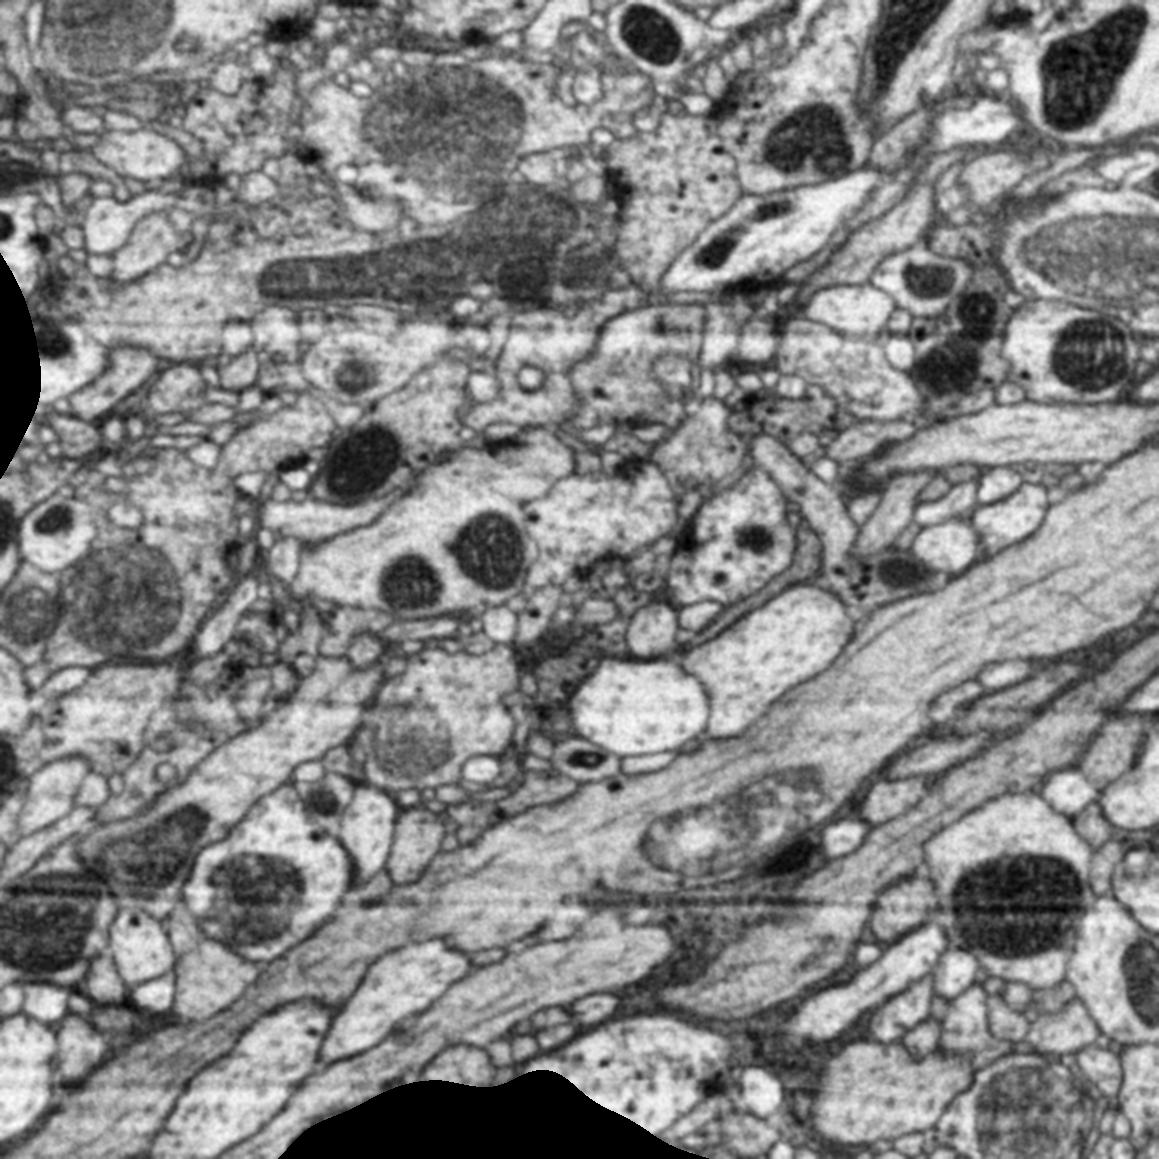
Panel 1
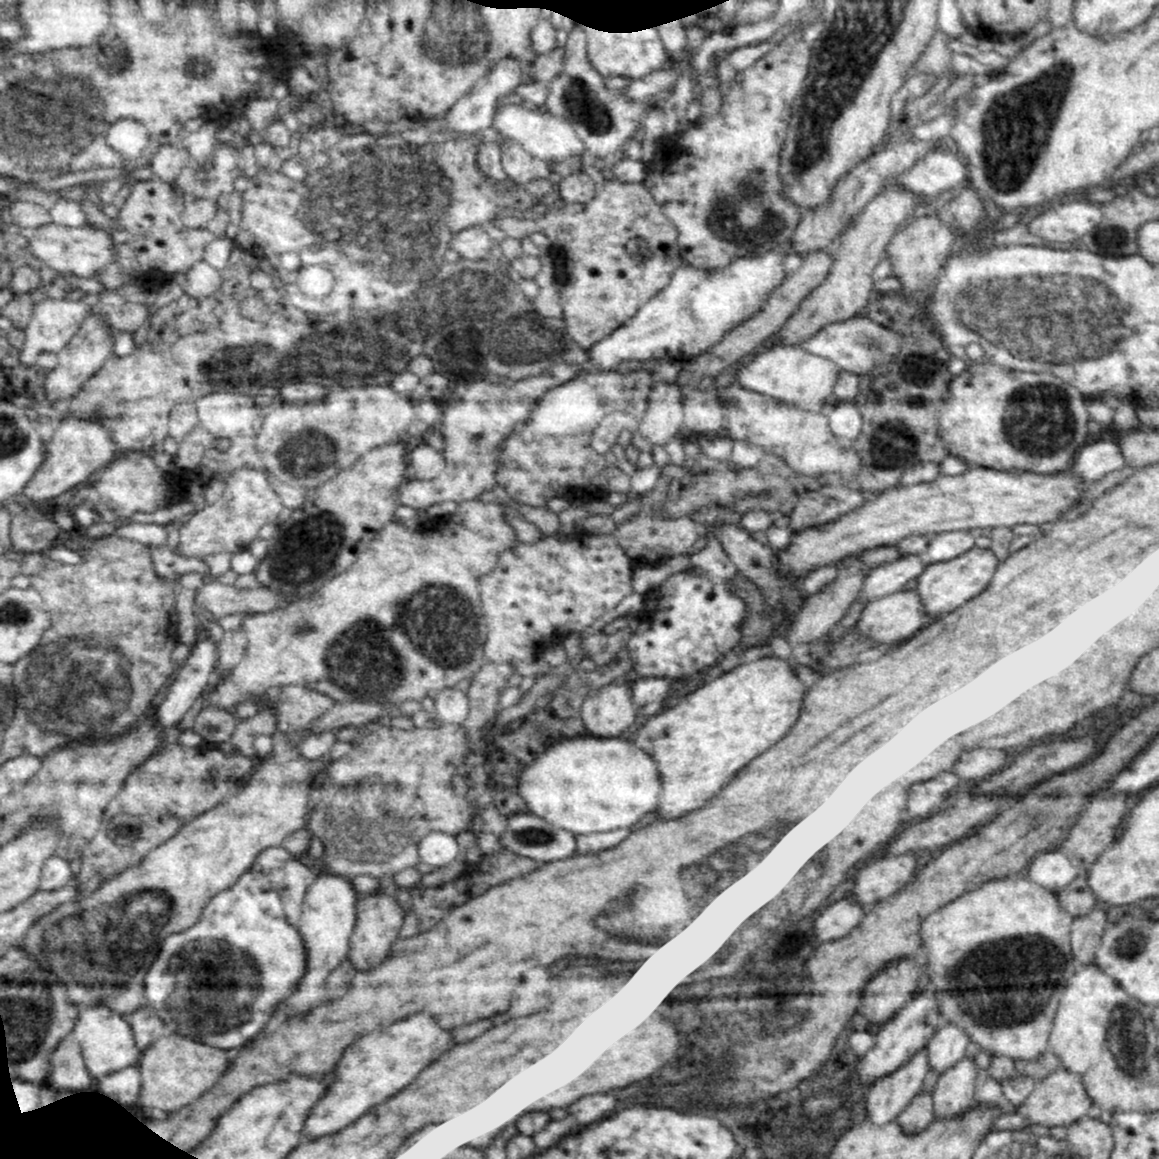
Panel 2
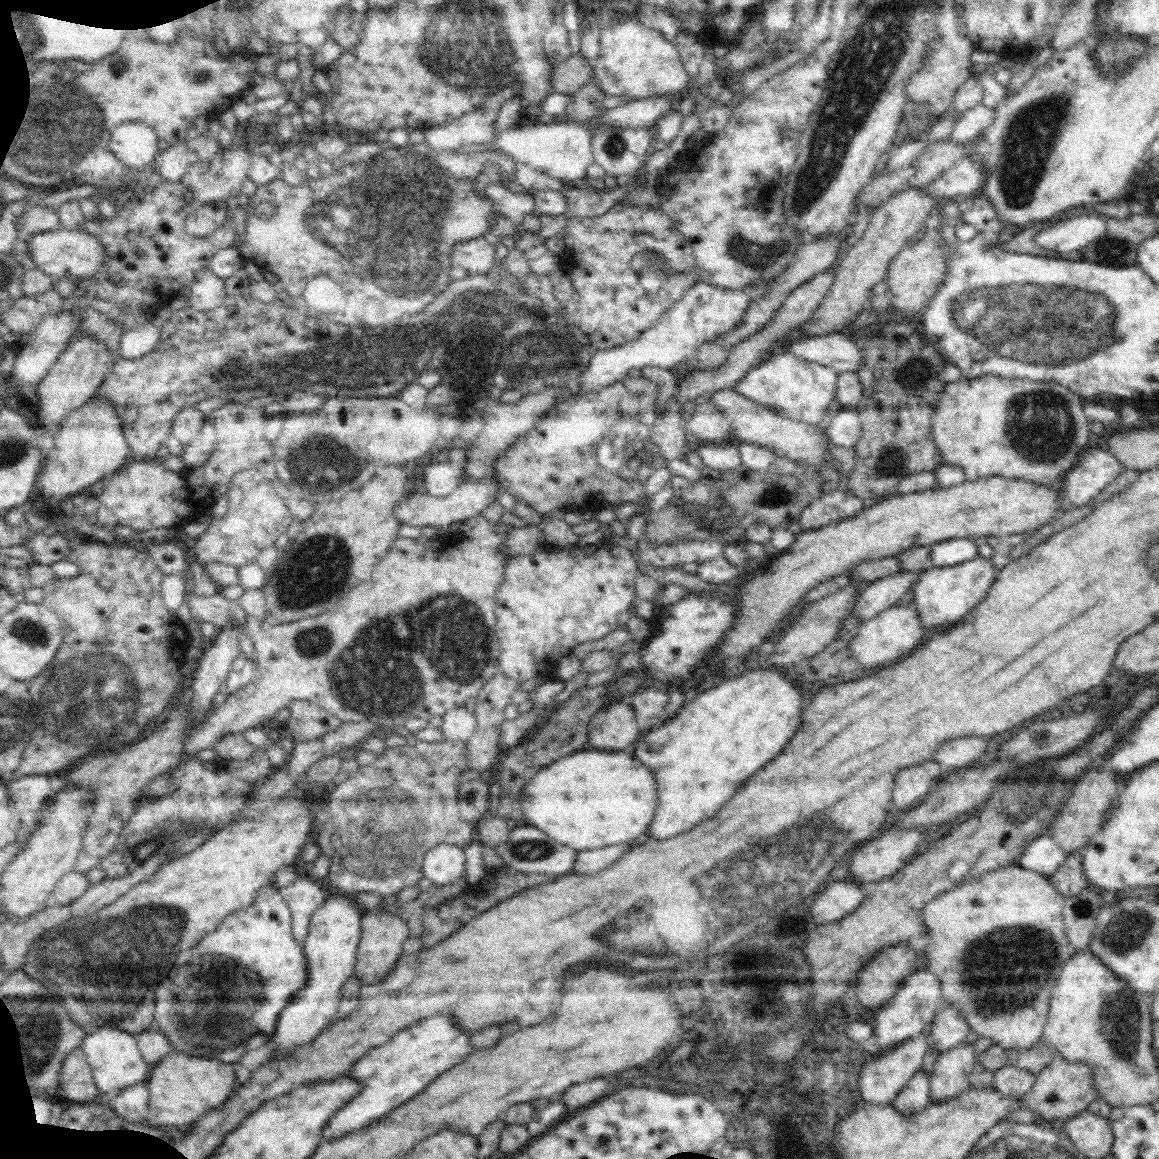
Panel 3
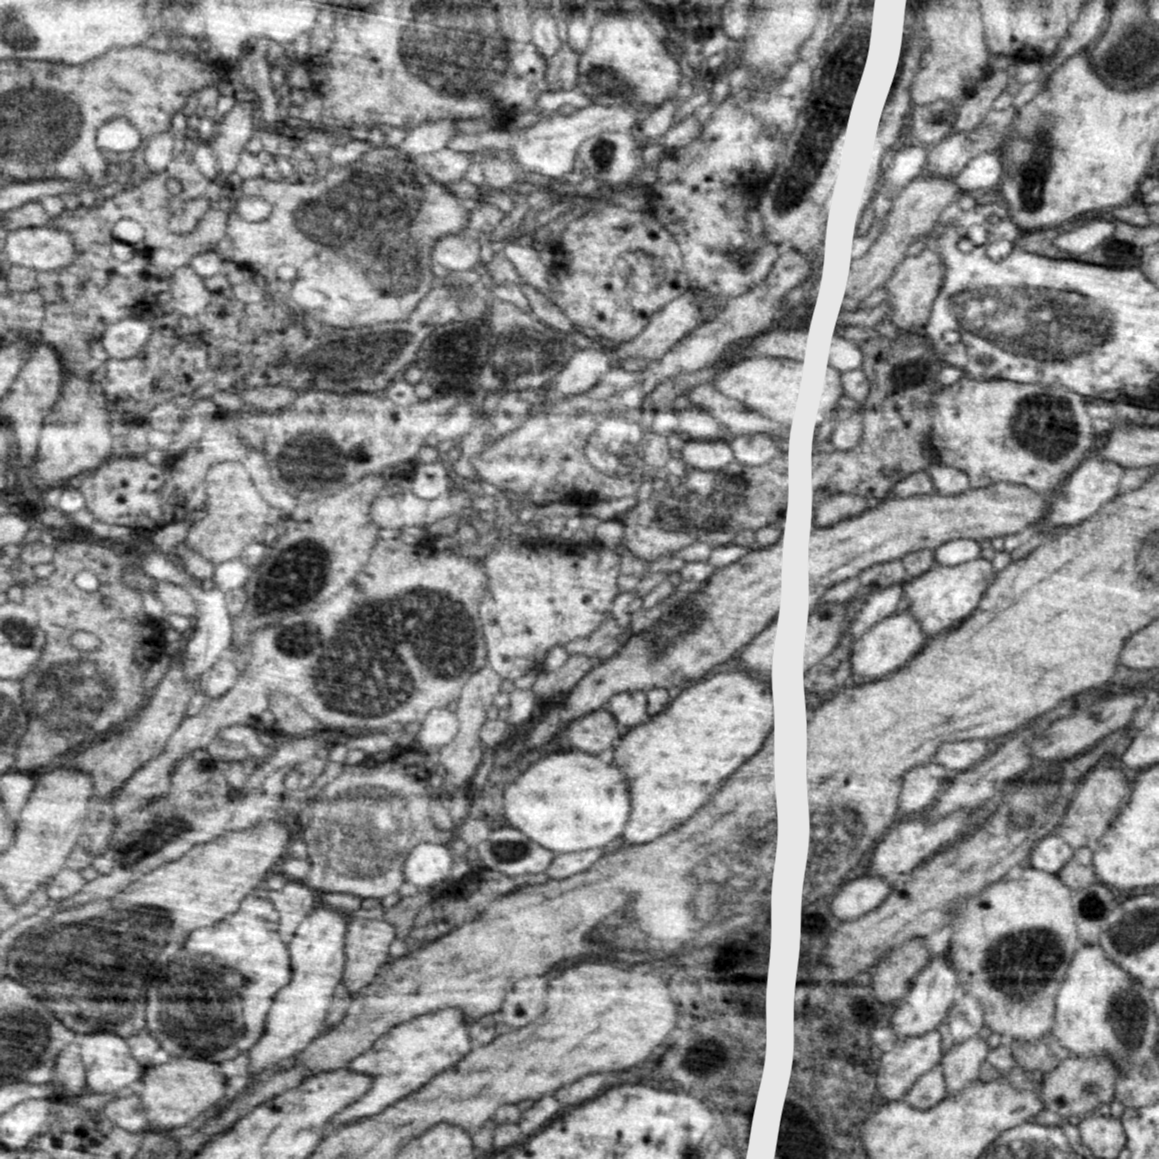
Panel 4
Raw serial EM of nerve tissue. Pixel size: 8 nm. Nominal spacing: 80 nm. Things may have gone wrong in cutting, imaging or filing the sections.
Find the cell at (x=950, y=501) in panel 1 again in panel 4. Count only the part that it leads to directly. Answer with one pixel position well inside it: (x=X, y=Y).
(x=880, y=605)

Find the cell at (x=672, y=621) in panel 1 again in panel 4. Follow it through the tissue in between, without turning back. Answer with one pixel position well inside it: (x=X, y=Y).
(x=593, y=732)

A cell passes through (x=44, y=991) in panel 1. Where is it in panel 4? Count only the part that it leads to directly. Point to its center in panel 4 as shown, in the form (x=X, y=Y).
(x=23, y=1125)

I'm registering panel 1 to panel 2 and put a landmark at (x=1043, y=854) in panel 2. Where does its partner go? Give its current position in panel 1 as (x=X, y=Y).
(x=1060, y=771)

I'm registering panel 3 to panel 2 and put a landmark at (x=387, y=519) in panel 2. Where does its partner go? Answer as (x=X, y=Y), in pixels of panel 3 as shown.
(x=400, y=535)

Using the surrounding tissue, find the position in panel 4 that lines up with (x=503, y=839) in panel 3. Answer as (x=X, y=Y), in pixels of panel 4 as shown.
(x=491, y=838)

